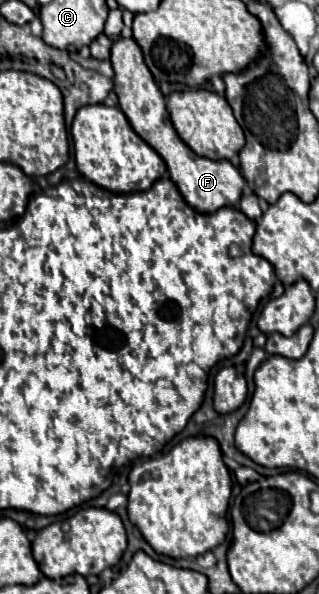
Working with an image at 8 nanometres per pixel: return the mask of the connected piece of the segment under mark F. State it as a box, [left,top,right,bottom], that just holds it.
[110,37,244,213]

